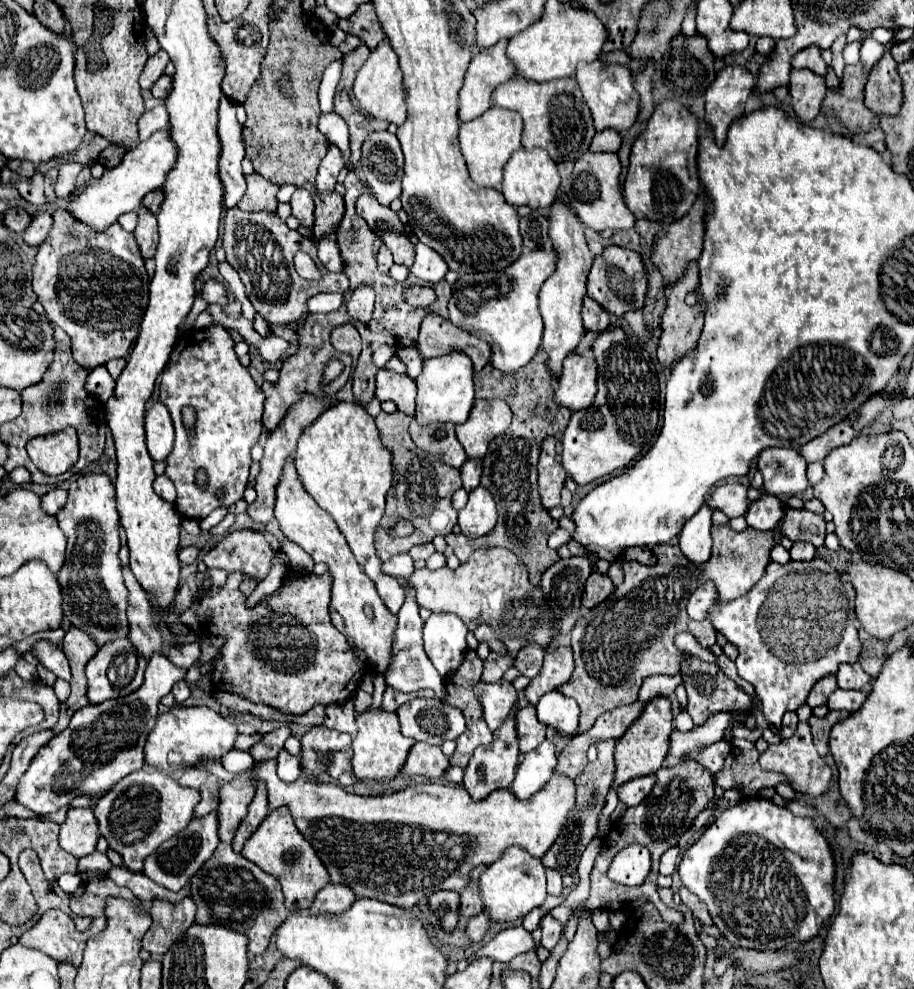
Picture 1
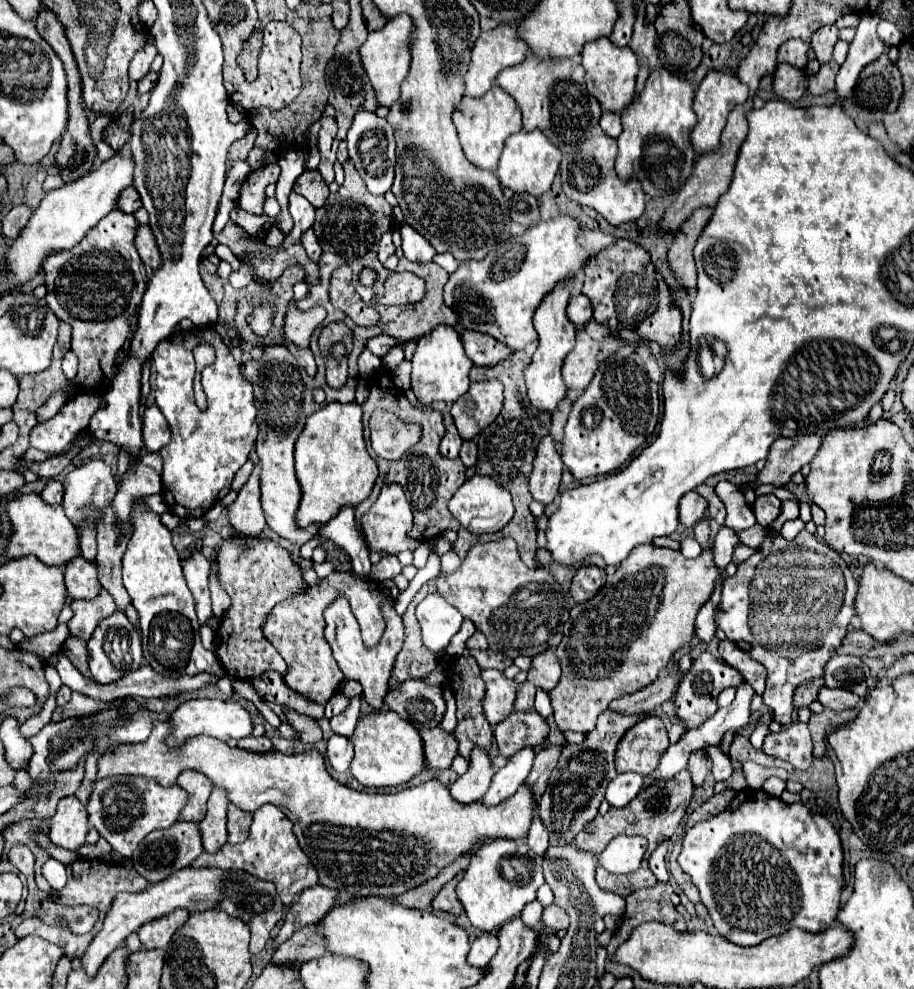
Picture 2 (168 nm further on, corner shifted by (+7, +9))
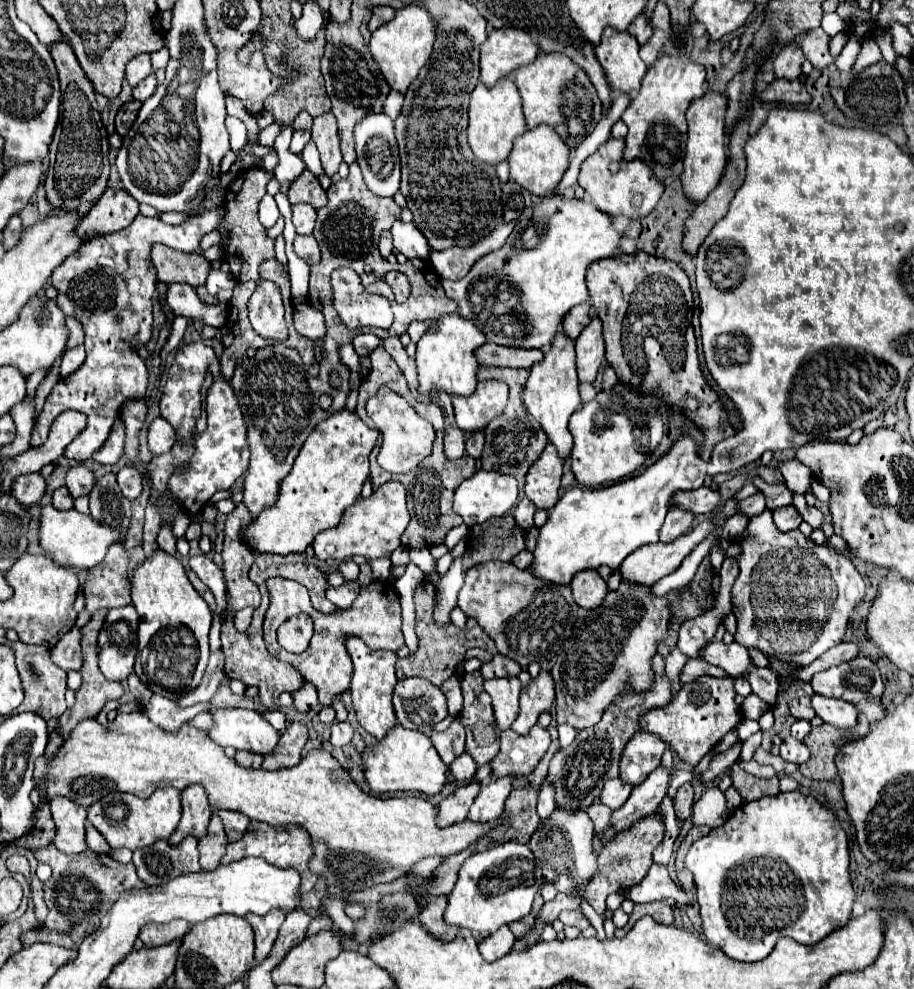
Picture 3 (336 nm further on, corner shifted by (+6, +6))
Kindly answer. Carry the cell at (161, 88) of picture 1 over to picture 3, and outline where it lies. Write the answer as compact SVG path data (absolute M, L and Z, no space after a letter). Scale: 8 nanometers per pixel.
M150 74L148 78L144 78L144 80L134 88L132 96L134 96L134 100L144 102L144 100L148 100L148 98L154 94L154 90L156 90L156 76Z

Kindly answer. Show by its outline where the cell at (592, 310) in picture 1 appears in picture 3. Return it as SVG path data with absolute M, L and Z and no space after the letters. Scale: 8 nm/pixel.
M578 304L574 306L574 310L570 310L570 314L564 318L562 326L564 326L564 334L568 334L572 340L578 338L578 334L588 326L590 322L590 306L588 304Z

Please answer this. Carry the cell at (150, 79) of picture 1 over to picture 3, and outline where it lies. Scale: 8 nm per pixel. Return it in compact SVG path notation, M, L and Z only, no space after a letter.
M140 54L136 56L128 66L126 66L126 80L130 86L136 86L140 80L144 80L152 72L150 66L150 54Z

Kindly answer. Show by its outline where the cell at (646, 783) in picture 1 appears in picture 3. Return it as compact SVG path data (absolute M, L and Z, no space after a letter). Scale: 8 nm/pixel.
M620 778L606 780L602 794L600 794L600 802L612 810L618 810L626 802L626 798L630 796L630 790L632 790L632 786Z

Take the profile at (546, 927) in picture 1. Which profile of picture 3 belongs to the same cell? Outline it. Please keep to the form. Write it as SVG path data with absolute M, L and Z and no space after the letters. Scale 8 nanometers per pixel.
M564 910L558 920L564 924L564 926L574 926L578 930L584 930L590 926L590 922L584 918L584 914L580 910Z

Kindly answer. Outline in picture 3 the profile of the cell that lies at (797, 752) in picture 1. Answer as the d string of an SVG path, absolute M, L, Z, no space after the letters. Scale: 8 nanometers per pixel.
M786 738L782 744L780 744L780 756L786 760L786 762L794 762L794 764L804 764L808 758L810 758L810 750L808 746L802 742L802 740L796 740L796 738Z

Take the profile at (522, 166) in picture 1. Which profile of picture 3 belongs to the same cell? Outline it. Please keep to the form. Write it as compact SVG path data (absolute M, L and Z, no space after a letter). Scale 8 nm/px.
M542 124L534 130L526 130L522 136L514 140L514 148L508 156L510 164L510 178L520 184L524 190L528 190L534 196L544 198L546 194L552 194L556 184L560 182L562 174L568 168L568 146L560 140L560 136L554 132L554 128Z

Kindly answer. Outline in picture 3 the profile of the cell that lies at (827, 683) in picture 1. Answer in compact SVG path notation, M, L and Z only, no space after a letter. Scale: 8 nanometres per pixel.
M798 696L798 698L790 700L790 714L794 718L812 720L814 718L814 708L812 708L812 702L810 702L810 696Z

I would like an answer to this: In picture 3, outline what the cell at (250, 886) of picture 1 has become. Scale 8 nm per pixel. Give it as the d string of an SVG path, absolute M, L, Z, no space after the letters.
M270 910L270 914L264 914L264 916L258 916L258 914L246 916L248 924L256 934L256 962L262 962L270 954L284 918L286 916L282 910Z

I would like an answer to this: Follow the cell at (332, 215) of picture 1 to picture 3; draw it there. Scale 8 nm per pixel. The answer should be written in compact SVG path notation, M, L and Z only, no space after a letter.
M304 170L292 182L292 186L288 190L288 200L290 200L290 204L306 202L306 204L310 204L318 210L318 208L326 206L326 192L324 192L324 188L320 186L320 182L314 174L310 170Z

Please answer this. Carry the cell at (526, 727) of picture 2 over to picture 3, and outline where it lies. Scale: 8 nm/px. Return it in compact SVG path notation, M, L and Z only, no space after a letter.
M536 724L530 734L520 736L514 734L510 728L500 734L500 752L492 760L494 776L506 774L528 774L536 768L538 760L550 746L550 734L546 728Z

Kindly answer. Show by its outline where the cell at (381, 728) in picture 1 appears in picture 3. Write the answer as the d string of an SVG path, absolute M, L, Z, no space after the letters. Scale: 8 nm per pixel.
M394 726L382 742L374 746L364 746L362 752L364 776L374 792L400 792L400 790L416 790L424 794L438 794L448 780L448 766L440 762L438 752L434 750L428 736L416 730L406 730L402 726Z

